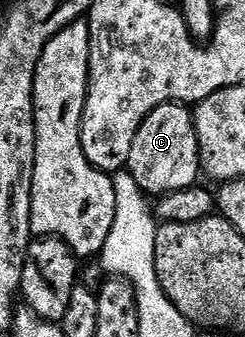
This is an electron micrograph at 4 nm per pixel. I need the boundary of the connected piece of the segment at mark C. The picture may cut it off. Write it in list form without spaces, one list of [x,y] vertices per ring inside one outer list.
[[[166,102],[161,108],[153,108],[149,116],[137,128],[133,136],[133,148],[129,148],[129,160],[125,167],[126,173],[137,180],[137,184],[143,190],[144,195],[162,196],[181,192],[181,188],[189,188],[196,185],[201,178],[201,167],[199,165],[199,141],[195,132],[195,115],[186,105],[178,102]]]

